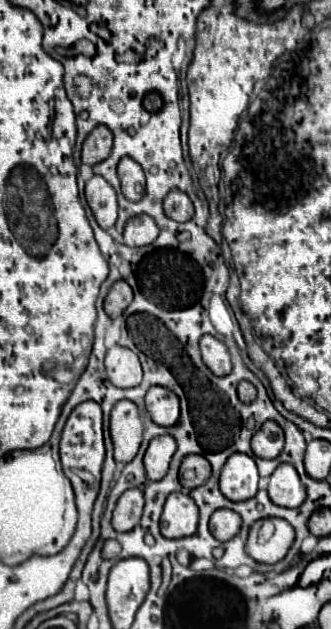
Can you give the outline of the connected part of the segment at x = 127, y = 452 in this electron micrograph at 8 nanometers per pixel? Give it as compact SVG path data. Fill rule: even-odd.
M119 401L110 413L110 435L115 447L115 461L129 463L141 445L143 421L133 401Z

